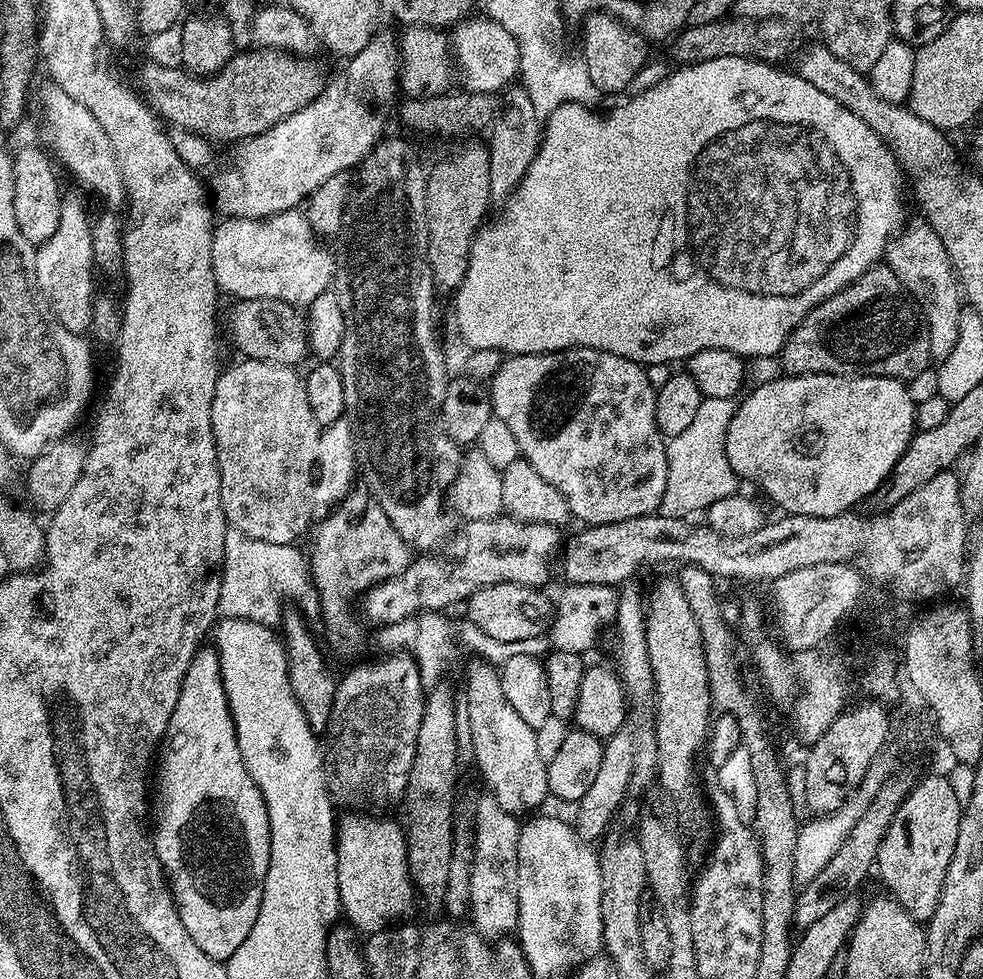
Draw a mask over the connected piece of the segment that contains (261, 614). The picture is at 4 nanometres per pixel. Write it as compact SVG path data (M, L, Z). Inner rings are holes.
M233 527L225 529L219 613L226 618L240 617L273 627L283 617L284 600L296 600L302 602L305 615L317 615L320 600L313 585L310 562L299 548L296 544L262 542Z

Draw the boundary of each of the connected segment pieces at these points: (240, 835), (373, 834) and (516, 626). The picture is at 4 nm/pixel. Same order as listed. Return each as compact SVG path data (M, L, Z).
M201 646L184 675L178 706L174 706L174 714L170 714L154 772L154 800L160 803L160 809L154 812L156 856L164 867L186 934L202 946L205 954L221 962L227 962L234 950L246 942L246 934L254 930L262 906L266 870L270 866L270 818L262 790L258 790L242 762L225 683L226 676L215 647Z
M364 814L341 815L336 825L338 894L343 919L357 933L371 934L403 921L412 903L417 902L418 891L408 868L405 829L380 816L360 815Z
M486 584L477 588L466 601L466 616L474 627L498 642L517 642L536 638L552 625L554 604L543 596L543 591L527 588L524 584Z

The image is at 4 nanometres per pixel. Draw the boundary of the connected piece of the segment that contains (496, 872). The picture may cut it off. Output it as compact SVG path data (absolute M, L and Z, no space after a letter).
M490 794L476 804L474 831L476 833L476 860L472 864L470 878L470 920L475 931L485 940L495 941L495 936L517 931L518 918L518 834L521 821L502 806Z

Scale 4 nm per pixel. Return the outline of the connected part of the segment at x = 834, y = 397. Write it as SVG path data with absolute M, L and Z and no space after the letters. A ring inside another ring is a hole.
M783 374L772 381L763 381L758 384L748 397L745 395L739 401L734 418L730 418L726 430L726 456L741 481L749 480L750 483L757 484L781 508L779 510L781 513L790 516L842 516L851 513L855 509L852 508L855 504L860 504L863 500L867 501L888 479L888 475L903 458L908 443L912 441L917 431L917 401L912 400L911 394L908 393L909 385L902 380L885 376L790 376Z

